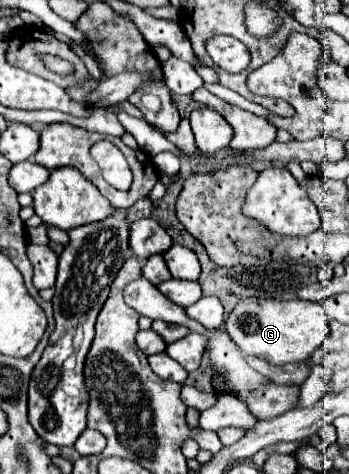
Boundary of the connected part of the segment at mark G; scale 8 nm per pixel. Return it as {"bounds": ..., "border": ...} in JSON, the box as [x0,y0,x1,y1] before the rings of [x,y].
{"bounds":[224,297,328,365],"border":[[[264,297],[242,299],[238,307],[230,311],[224,321],[224,327],[232,341],[246,353],[260,357],[272,365],[284,363],[302,363],[312,357],[316,347],[328,337],[328,321],[320,303],[314,301],[278,301]]]}

